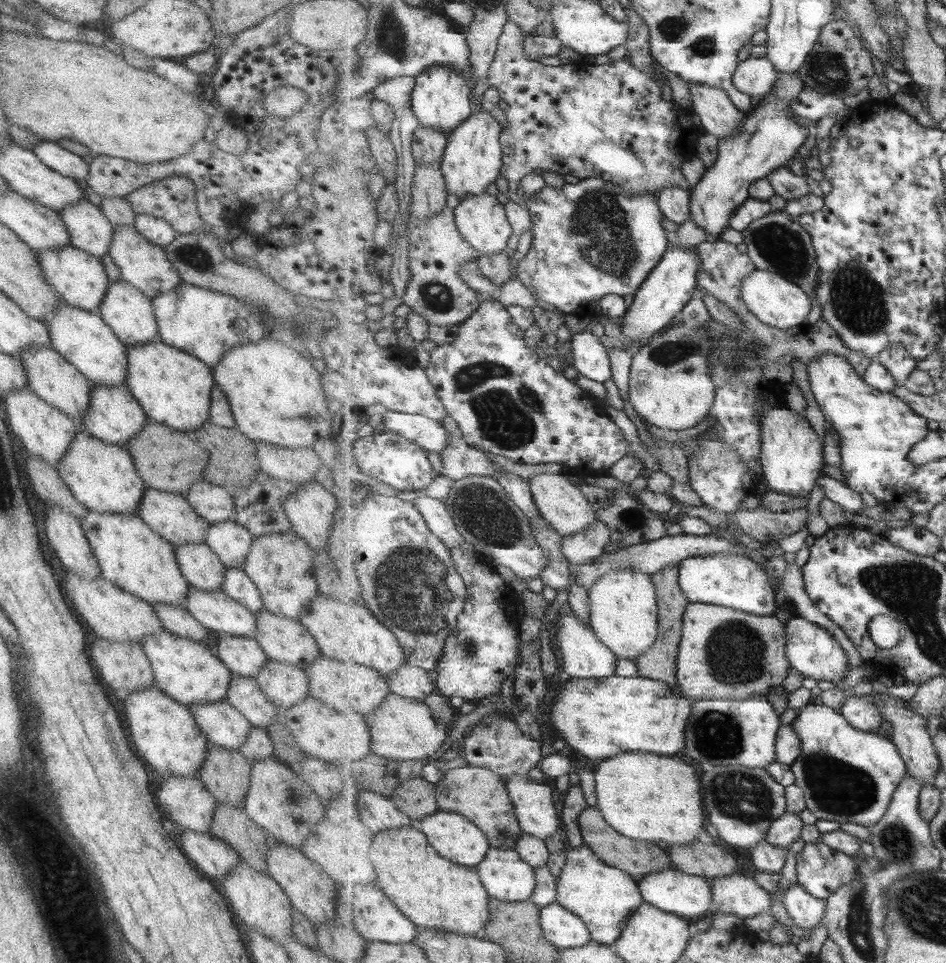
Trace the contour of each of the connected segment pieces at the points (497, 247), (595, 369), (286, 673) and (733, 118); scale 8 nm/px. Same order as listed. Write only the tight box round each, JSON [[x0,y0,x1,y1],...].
[[455,193,514,256],[569,324,613,382],[254,660,308,710],[689,84,748,139]]

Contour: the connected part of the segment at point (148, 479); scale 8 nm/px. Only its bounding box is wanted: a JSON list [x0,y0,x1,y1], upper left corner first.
[127,418,208,495]

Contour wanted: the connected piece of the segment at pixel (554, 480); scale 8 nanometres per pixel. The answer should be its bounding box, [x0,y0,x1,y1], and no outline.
[529,472,599,537]

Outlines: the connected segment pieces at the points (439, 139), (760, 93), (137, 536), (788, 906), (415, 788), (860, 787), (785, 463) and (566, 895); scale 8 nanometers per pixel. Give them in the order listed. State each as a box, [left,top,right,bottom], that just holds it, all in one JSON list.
[[413,126,450,166],[734,56,780,100],[79,509,191,607],[779,883,827,928],[390,776,440,827],[791,703,910,827],[761,406,824,496],[557,846,645,947]]

